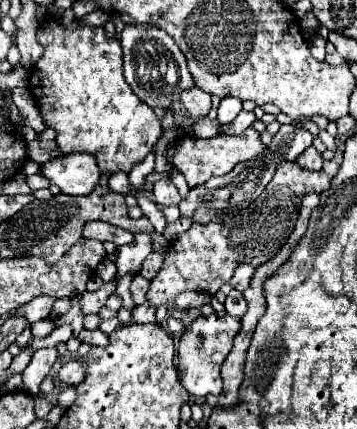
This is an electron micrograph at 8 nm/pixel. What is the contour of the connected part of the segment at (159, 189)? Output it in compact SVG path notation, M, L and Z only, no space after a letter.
M167 179L155 183L153 195L155 195L155 201L161 203L161 205L165 205L165 207L167 205L179 205L181 203L181 195L179 195L177 187L171 181L167 181Z

